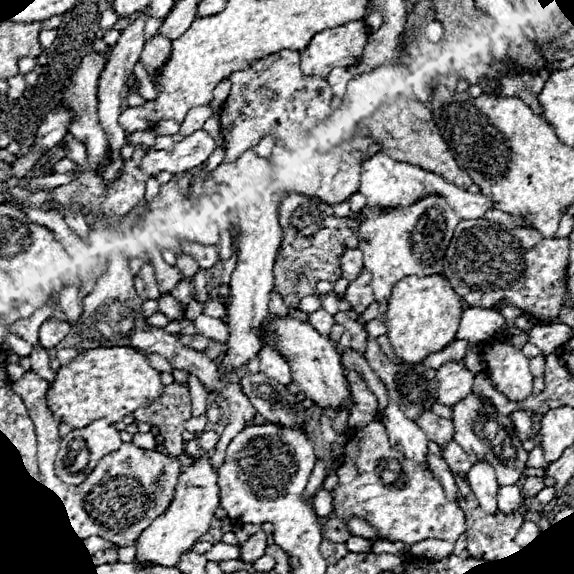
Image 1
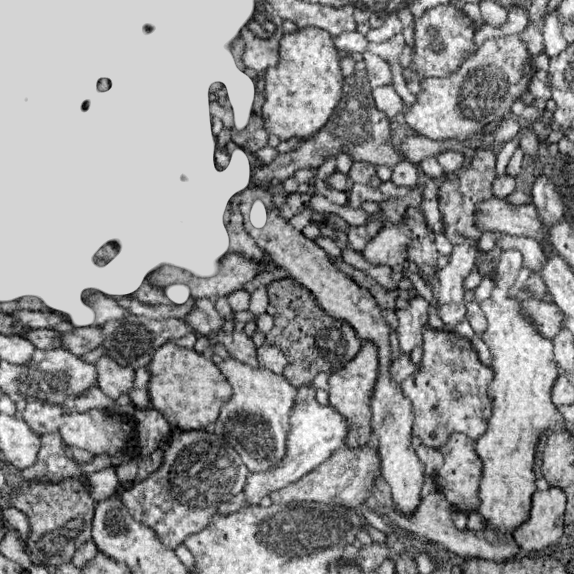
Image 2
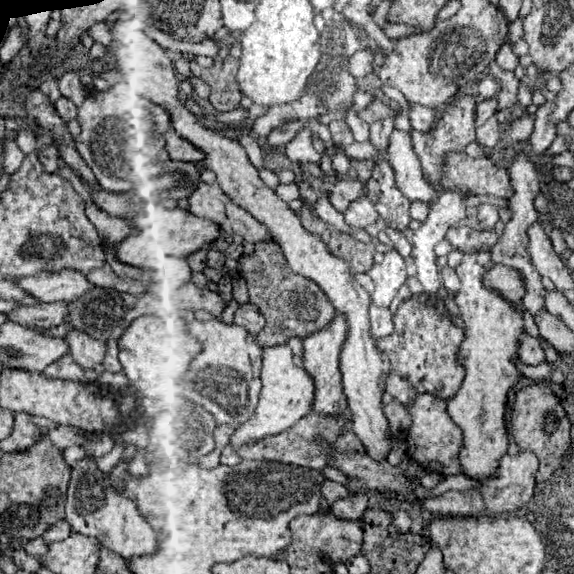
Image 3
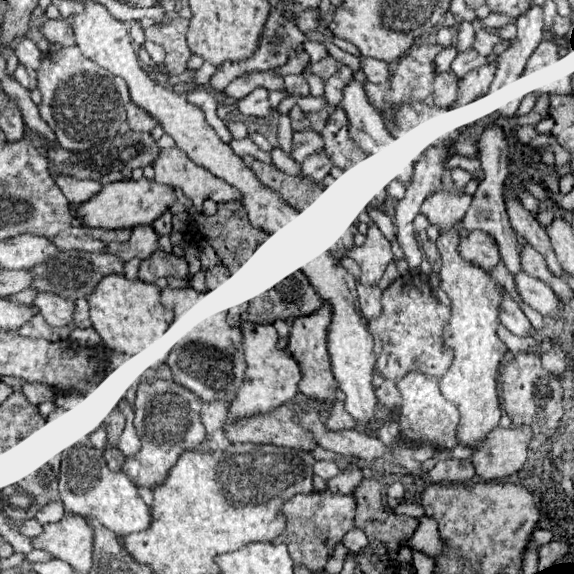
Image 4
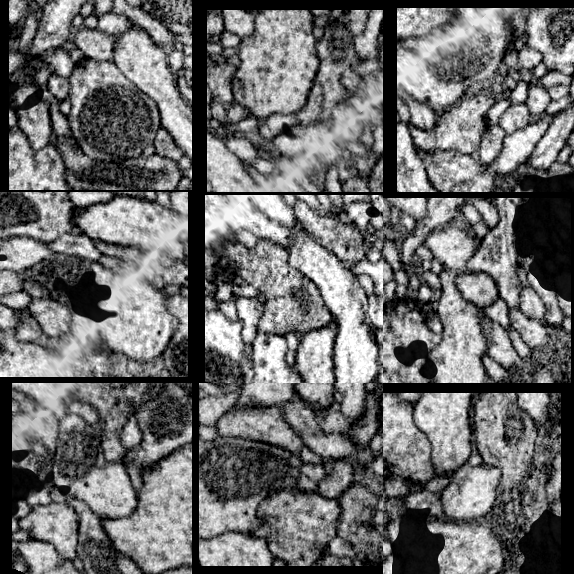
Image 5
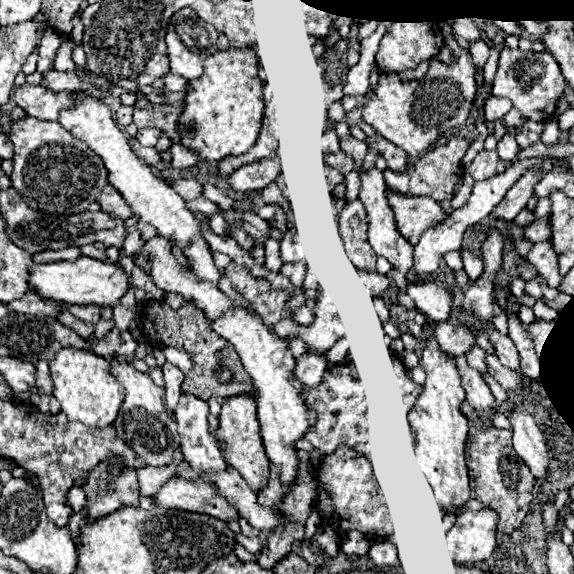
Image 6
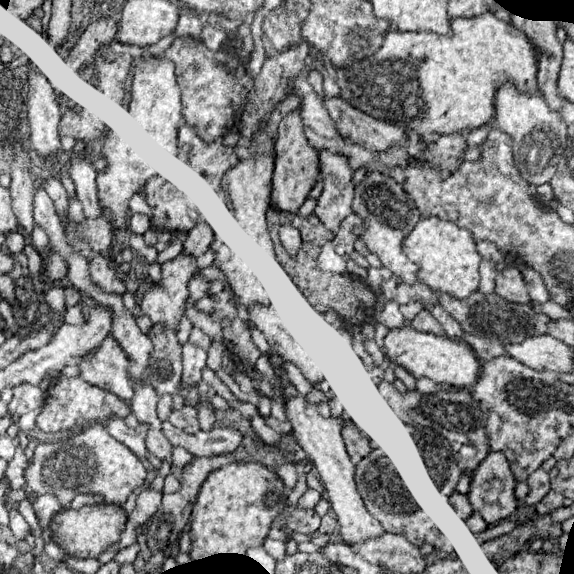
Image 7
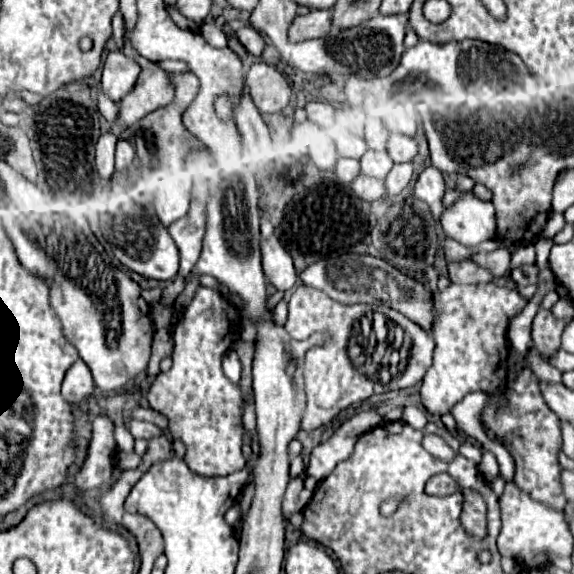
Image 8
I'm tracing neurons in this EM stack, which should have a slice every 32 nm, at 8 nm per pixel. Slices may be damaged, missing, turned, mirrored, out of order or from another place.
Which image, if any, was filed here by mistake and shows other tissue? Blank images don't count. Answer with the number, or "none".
8

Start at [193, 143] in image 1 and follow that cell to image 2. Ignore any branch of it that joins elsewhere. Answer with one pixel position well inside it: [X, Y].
[463, 259]

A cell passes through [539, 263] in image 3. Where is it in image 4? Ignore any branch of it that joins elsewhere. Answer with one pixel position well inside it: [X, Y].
[522, 221]

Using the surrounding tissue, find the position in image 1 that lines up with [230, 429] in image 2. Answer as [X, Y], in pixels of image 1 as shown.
[435, 260]

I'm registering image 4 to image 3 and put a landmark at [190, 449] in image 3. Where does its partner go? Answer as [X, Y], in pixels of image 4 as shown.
[184, 434]

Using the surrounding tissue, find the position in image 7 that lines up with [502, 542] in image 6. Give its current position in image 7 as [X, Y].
[114, 10]

